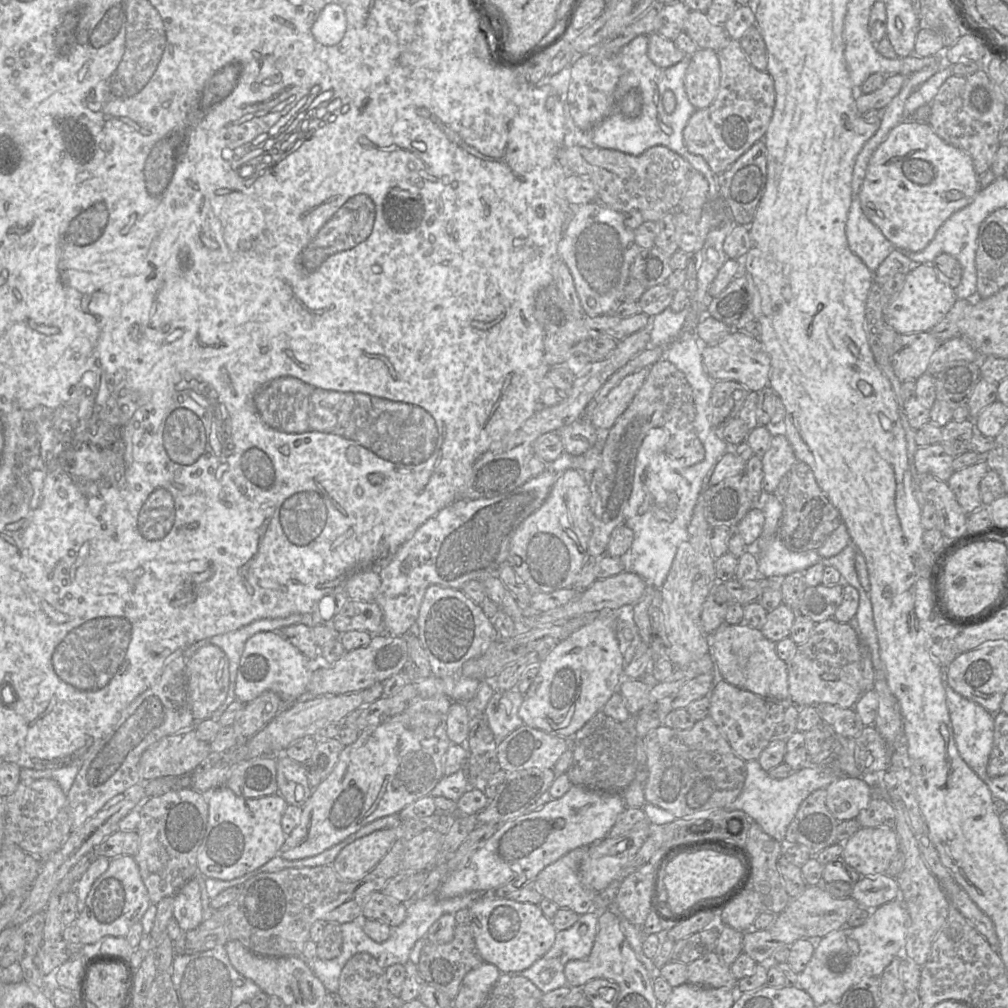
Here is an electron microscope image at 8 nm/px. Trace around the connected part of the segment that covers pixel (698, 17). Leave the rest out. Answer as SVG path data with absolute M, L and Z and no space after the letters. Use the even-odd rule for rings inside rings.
M690 11L685 24L686 33L698 46L698 48L719 51L730 40L723 25L712 24L705 12Z

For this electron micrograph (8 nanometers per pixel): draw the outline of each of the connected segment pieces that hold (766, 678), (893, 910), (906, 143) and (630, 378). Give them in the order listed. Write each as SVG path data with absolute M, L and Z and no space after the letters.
M745 623L722 624L710 635L710 655L714 660L719 679L764 699L791 703L787 663L777 655L776 643L767 639L761 630Z
M895 899L871 911L866 922L858 927L848 927L833 931L820 940L815 940L814 953L806 968L798 974L797 986L806 991L817 1006L826 1002L840 1003L842 996L853 985L863 979L880 977L885 968L896 957L902 956L906 944L906 933L910 926L908 911L902 902Z
M906 119L895 126L871 156L859 199L865 216L900 251L922 251L955 212L969 205L980 191L972 158L941 139L926 122Z
M643 368L626 376L593 411L591 424L599 430L610 430L628 408L648 374L649 368Z

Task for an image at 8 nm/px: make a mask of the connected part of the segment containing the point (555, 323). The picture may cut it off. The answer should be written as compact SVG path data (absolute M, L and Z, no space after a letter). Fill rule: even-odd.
M554 282L542 287L536 293L534 316L542 331L545 360L550 367L565 364L572 348L580 341L599 336L608 336L620 341L646 328L653 318L645 313L619 318L611 315L590 317L585 311L573 312Z

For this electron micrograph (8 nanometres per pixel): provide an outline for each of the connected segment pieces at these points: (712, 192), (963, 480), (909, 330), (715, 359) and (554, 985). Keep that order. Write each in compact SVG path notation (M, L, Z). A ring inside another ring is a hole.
M640 35L625 45L615 56L615 62L621 68L621 76L614 93L614 106L611 113L591 131L591 141L598 148L617 150L632 156L639 156L655 146L664 146L686 159L697 172L707 179L708 200L717 198L720 196L717 174L711 170L701 156L688 151L683 139L684 128L696 111L688 99L684 84L689 56L685 56L671 67L660 68L650 60L647 51L648 36ZM668 90L672 91L676 98L676 108L671 114L665 112L662 103L662 96ZM630 91L639 91L642 106L638 115L625 117L619 111L616 113L616 100L620 100L622 93Z
M985 461L973 466L954 471L947 484L967 514L983 506L980 493L980 482L990 470Z
M931 264L917 265L907 274L901 291L885 307L884 320L899 335L929 332L945 318L956 300L954 289L938 278Z
M744 329L733 331L716 345L706 344L701 353L704 368L714 382L737 381L752 392L758 392L769 384L770 357L759 338L750 335Z
M593 912L581 914L570 928L557 931L553 946L529 968L507 974L528 978L543 994L564 987L568 984L564 974L566 963L570 960L586 959L591 953L597 932L598 915ZM582 924L588 926L585 935L579 933ZM542 970L552 970L552 979L548 983L540 979Z

